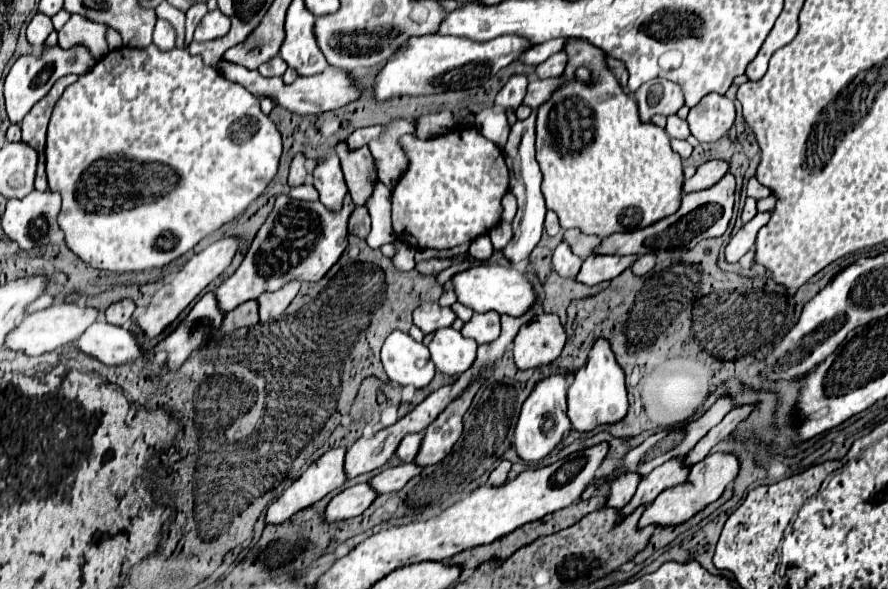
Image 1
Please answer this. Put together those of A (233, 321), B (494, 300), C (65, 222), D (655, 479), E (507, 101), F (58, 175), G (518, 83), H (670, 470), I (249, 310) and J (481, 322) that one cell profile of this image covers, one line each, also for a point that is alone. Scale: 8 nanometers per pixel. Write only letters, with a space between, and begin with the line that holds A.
A I
B
C F
D H
E G
J

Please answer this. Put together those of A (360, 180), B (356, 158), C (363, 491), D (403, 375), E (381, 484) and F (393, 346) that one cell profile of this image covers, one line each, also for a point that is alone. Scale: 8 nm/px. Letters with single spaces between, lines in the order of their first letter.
A B
C
D F
E

